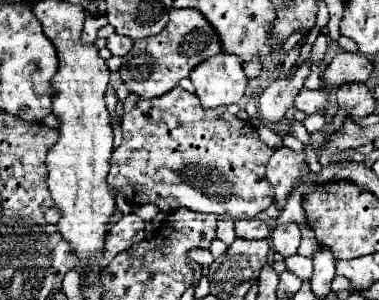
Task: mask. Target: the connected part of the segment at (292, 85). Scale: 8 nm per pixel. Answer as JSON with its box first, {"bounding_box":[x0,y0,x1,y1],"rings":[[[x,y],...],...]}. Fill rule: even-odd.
{"bounding_box":[259,61,309,123],"rings":[[[297,61],[299,67],[287,79],[273,81],[259,97],[259,117],[267,123],[279,123],[285,113],[293,107],[295,95],[301,91],[305,77],[309,75],[309,61]]]}

